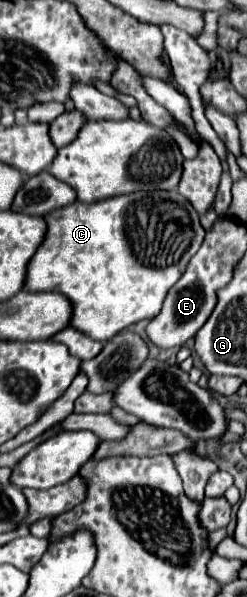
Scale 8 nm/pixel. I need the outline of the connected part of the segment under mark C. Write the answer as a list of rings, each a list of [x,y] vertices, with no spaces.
[[[160,191],[154,193],[132,193],[132,195],[122,195],[122,197],[112,197],[106,201],[98,201],[94,205],[82,205],[80,201],[74,201],[70,205],[66,205],[64,209],[54,209],[54,213],[44,215],[46,221],[46,237],[42,241],[42,245],[38,247],[38,251],[34,253],[34,257],[28,263],[28,273],[26,273],[26,283],[24,289],[32,291],[32,293],[42,293],[42,291],[54,291],[54,293],[62,293],[64,297],[68,297],[72,301],[72,319],[70,325],[78,331],[82,331],[84,335],[88,335],[94,341],[108,341],[110,337],[114,337],[118,331],[126,329],[132,323],[138,323],[142,319],[152,319],[158,315],[158,311],[162,309],[162,301],[166,297],[166,293],[170,291],[170,287],[182,277],[188,261],[192,259],[192,255],[200,249],[202,241],[204,241],[204,227],[198,221],[198,213],[194,211],[194,207],[178,193],[178,191],[162,191],[162,201],[160,201]]]

